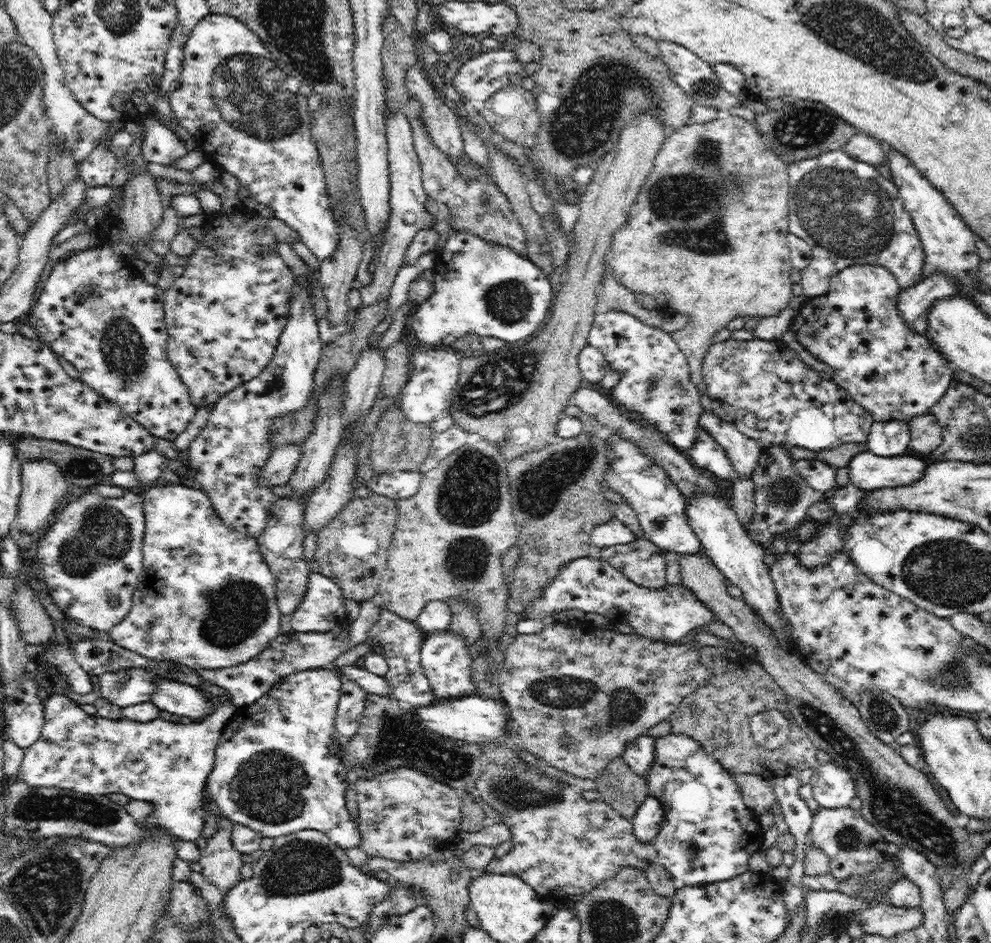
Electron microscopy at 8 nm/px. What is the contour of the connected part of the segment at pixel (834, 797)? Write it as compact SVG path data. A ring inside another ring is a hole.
M829 761L819 764L809 782L814 799L825 809L838 809L850 806L857 796L853 773Z

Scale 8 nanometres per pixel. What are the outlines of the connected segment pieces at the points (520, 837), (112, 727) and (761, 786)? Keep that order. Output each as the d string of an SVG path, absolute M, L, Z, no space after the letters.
M485 763L484 772L480 776L480 779L476 782L476 791L476 797L481 799L481 804L486 803L488 807L492 807L492 809L496 810L502 817L504 817L502 824L505 824L505 826L509 827L511 833L510 840L513 844L513 847L507 854L491 860L487 864L487 867L484 871L489 872L490 874L516 875L520 877L527 886L530 886L540 897L544 897L553 901L561 901L567 895L582 895L584 893L592 893L592 890L595 890L599 885L602 885L604 880L608 880L608 878L616 876L616 872L618 872L620 868L632 866L644 871L646 868L648 868L648 866L650 866L650 864L652 864L652 862L658 861L656 847L654 847L652 842L644 843L636 839L632 820L628 820L618 815L615 810L601 798L594 800L594 802L587 802L584 800L582 791L579 789L568 784L558 785L556 779L546 776L545 773L539 772L537 768L528 766L528 764L526 767L520 767L520 765L507 765L506 767L502 767L502 765L498 765L498 763Z
M52 695L44 701L44 724L40 738L25 750L24 760L13 779L32 787L56 787L80 794L123 794L131 800L154 804L154 812L146 818L151 826L170 832L172 837L195 841L202 837L204 828L204 796L207 777L215 764L215 751L228 720L236 706L228 700L218 700L210 716L189 724L176 723L162 718L148 722L102 718L88 715L76 701L65 695Z
M732 771L736 778L736 785L740 786L744 803L757 816L772 813L772 806L776 803L775 791L772 782L760 775L752 773L738 773Z

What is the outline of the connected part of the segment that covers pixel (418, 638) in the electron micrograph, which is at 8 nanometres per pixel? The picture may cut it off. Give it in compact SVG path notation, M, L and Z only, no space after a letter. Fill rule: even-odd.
M383 606L378 609L380 609L380 616L370 628L366 641L370 644L371 650L384 656L388 663L388 670L384 677L392 687L392 697L398 699L401 705L412 708L430 705L435 701L436 695L432 693L430 681L426 679L420 665L420 646L422 646L424 633L414 625L413 621L400 618L400 615L394 614Z

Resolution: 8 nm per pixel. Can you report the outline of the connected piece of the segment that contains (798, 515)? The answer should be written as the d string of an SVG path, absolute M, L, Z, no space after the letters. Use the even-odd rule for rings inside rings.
M772 446L762 449L758 464L751 474L754 481L755 511L745 528L754 541L760 543L766 551L772 547L772 540L794 530L796 526L810 519L808 506L824 498L824 493L812 489L804 477L794 467L796 460L788 455L784 446Z

